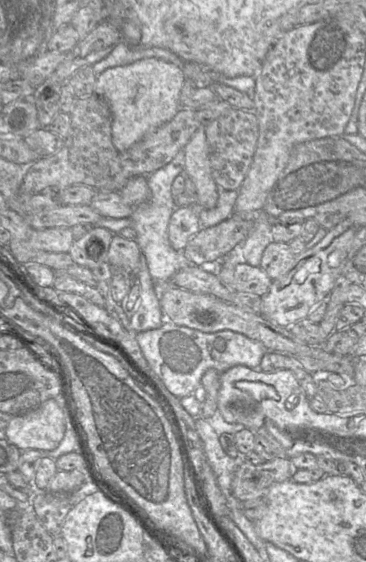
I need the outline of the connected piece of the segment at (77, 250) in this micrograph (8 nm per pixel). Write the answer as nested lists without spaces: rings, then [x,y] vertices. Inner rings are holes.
[[[94,227],[80,239],[74,240],[68,253],[74,264],[94,269],[107,262],[108,250],[114,234],[103,227]]]

